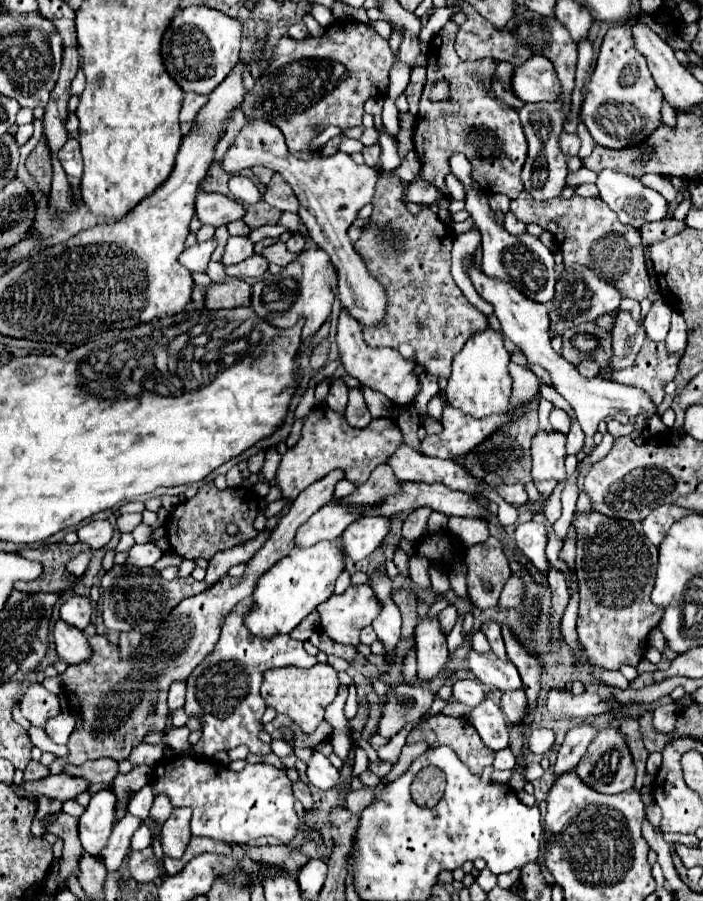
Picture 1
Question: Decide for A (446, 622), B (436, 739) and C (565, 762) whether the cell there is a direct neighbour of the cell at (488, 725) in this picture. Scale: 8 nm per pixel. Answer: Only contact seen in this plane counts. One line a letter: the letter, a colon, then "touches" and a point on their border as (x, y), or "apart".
A: apart
B: touches (479, 736)
C: apart

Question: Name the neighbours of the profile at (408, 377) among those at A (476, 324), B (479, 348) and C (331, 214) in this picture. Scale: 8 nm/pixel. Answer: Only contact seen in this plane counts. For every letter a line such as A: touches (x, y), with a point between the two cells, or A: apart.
A: touches (374, 346)
B: apart
C: touches (352, 315)

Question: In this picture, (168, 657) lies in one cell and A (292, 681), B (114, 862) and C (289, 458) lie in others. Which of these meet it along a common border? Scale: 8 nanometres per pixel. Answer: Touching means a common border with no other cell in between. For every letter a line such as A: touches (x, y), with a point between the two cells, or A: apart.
A: apart
B: apart
C: touches (320, 479)

